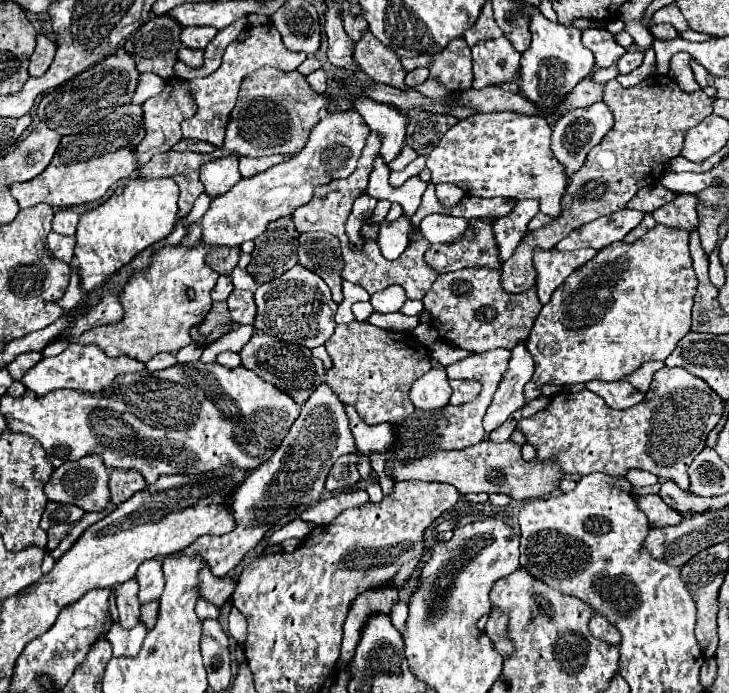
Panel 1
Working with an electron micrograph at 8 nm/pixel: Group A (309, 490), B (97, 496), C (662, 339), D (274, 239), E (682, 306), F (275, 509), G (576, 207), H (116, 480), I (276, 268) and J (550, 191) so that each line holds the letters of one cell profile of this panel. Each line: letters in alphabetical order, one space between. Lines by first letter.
A F
B
C E
D I
G
H
J

